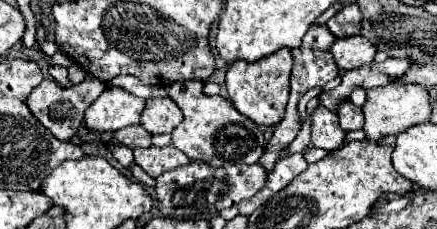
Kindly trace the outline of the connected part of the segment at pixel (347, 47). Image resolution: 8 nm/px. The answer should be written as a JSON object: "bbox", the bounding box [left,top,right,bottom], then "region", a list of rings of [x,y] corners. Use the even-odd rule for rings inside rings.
{"bbox":[331,36,377,70],"region":[[[351,36],[351,38],[337,38],[331,46],[331,54],[339,68],[353,70],[363,64],[373,62],[377,48],[365,36]]]}

